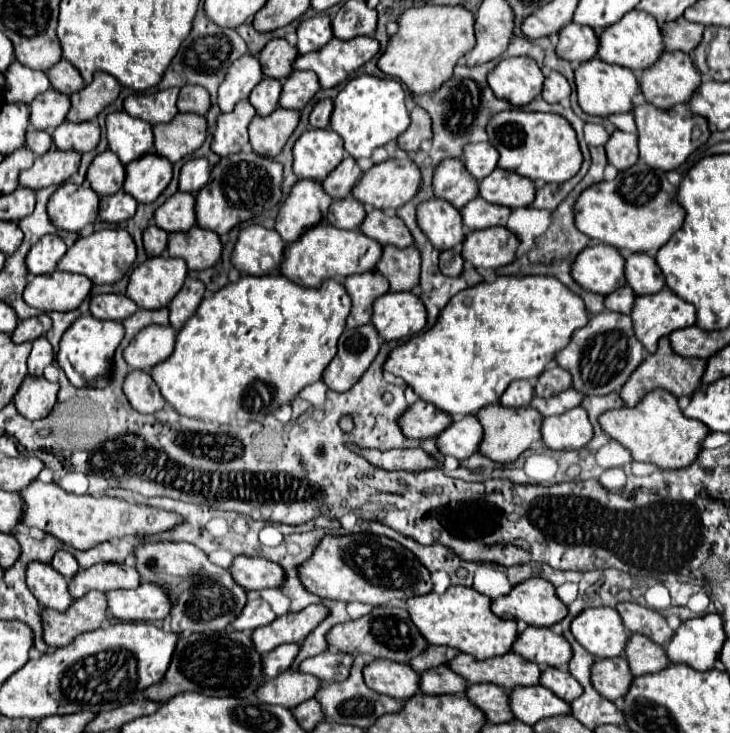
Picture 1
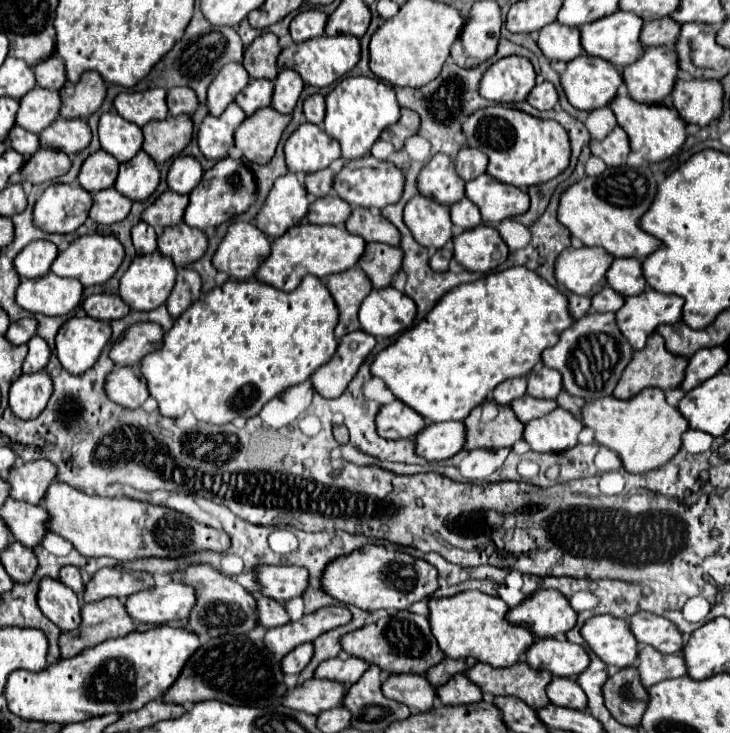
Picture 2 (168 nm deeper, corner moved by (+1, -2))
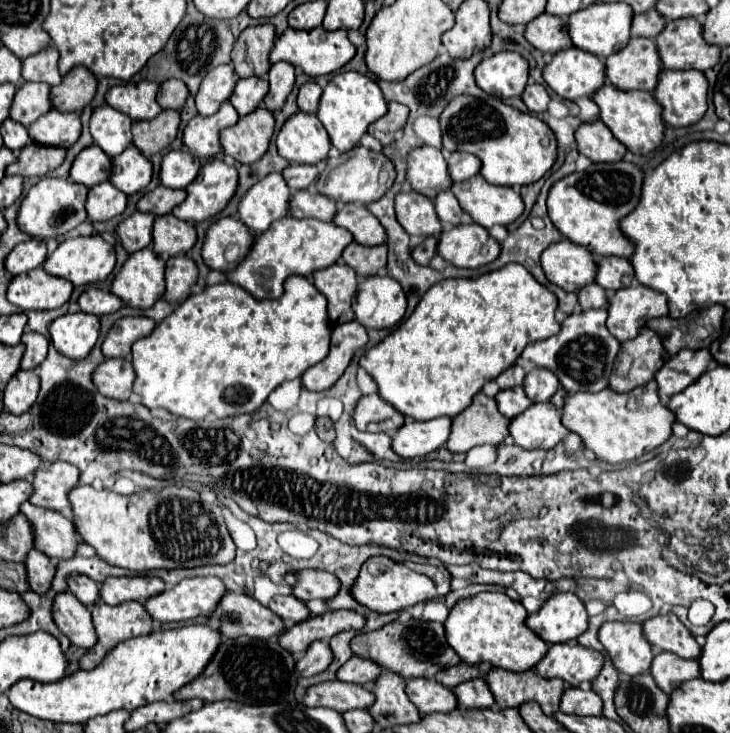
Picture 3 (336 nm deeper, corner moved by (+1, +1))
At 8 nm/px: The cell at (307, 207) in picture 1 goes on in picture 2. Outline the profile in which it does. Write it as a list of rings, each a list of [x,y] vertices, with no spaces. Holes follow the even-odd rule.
[[[288,172],[274,182],[262,210],[256,216],[256,226],[270,236],[270,240],[282,236],[288,228],[300,224],[310,208],[310,196],[304,192],[304,184],[298,174]]]

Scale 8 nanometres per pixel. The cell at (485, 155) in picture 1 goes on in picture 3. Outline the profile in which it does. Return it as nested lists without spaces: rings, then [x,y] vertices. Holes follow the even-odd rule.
[[[460,151],[450,153],[446,163],[448,163],[448,175],[454,183],[470,179],[472,175],[476,175],[480,171],[480,161],[474,155],[460,153]]]

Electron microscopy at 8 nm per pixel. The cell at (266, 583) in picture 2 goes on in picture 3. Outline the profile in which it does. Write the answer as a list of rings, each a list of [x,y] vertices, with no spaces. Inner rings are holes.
[[[306,569],[296,573],[298,583],[294,587],[294,595],[302,601],[310,599],[332,599],[340,591],[340,579],[334,577],[332,573],[326,571],[316,571],[316,569]]]

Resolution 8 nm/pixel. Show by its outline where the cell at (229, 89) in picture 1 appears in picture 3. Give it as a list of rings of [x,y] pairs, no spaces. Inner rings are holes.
[[[220,65],[206,73],[204,81],[200,83],[200,89],[196,93],[196,109],[200,115],[212,115],[222,105],[222,101],[228,101],[228,97],[234,91],[238,77],[230,65]]]

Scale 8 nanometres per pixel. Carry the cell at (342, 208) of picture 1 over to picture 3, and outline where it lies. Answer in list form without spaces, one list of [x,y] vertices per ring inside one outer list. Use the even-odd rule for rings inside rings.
[[[314,189],[296,191],[288,203],[290,203],[288,211],[296,219],[314,217],[320,221],[332,221],[334,213],[336,213],[336,203],[332,203],[332,199],[328,199],[320,193],[314,193]]]

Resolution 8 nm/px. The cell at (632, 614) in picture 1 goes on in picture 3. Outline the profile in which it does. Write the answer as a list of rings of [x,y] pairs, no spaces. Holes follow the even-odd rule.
[[[674,613],[656,615],[642,623],[646,639],[660,647],[660,651],[672,651],[682,659],[698,659],[700,657],[700,645],[692,637],[692,633],[680,623],[680,619]]]

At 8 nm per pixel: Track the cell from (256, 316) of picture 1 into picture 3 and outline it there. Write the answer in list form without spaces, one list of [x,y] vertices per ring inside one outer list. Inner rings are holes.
[[[292,275],[286,279],[286,287],[284,287],[284,295],[280,299],[274,301],[258,301],[254,299],[246,289],[242,289],[236,283],[218,283],[212,287],[206,287],[202,293],[198,295],[190,295],[186,301],[182,301],[176,311],[172,311],[168,317],[162,319],[162,323],[156,325],[156,329],[148,335],[138,339],[132,345],[132,365],[134,365],[134,393],[140,395],[142,405],[146,405],[148,409],[166,409],[174,415],[186,417],[186,419],[204,419],[208,415],[216,415],[216,417],[232,417],[232,415],[242,415],[242,413],[252,413],[258,411],[262,407],[262,403],[268,399],[268,395],[282,385],[288,379],[296,379],[300,377],[310,365],[322,361],[328,355],[328,345],[330,345],[330,333],[332,333],[332,321],[328,321],[328,311],[326,311],[326,301],[324,295],[320,295],[316,291],[316,287],[302,275]]]

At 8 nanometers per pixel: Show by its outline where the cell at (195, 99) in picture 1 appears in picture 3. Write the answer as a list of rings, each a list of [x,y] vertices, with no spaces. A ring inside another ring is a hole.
[[[168,79],[160,85],[160,93],[158,93],[158,105],[162,109],[176,109],[180,111],[186,103],[188,97],[188,87],[184,85],[184,81],[176,81],[176,79]]]

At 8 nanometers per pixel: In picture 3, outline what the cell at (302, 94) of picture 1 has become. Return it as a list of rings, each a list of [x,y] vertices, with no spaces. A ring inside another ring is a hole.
[[[286,61],[274,63],[268,71],[268,83],[270,83],[270,89],[264,97],[264,105],[266,109],[274,111],[284,105],[286,97],[290,95],[294,87],[294,67],[288,65]]]

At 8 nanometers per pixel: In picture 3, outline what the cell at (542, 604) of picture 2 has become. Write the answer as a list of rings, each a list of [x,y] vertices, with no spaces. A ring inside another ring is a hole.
[[[556,593],[552,595],[538,613],[532,613],[526,619],[526,625],[536,631],[538,637],[542,637],[548,645],[554,643],[568,643],[572,639],[578,639],[588,629],[588,613],[584,603],[574,593]]]

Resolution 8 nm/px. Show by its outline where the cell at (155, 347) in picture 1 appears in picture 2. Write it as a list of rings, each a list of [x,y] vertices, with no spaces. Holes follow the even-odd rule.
[[[142,322],[130,326],[124,336],[114,342],[110,350],[110,358],[118,366],[134,366],[140,364],[142,358],[154,350],[158,350],[164,342],[164,328],[154,322]]]

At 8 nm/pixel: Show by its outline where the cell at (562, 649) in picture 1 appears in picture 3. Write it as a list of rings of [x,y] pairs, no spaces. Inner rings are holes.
[[[558,643],[550,647],[546,657],[536,665],[536,671],[544,679],[560,677],[570,687],[578,687],[584,681],[592,683],[602,667],[602,653],[574,643]]]

